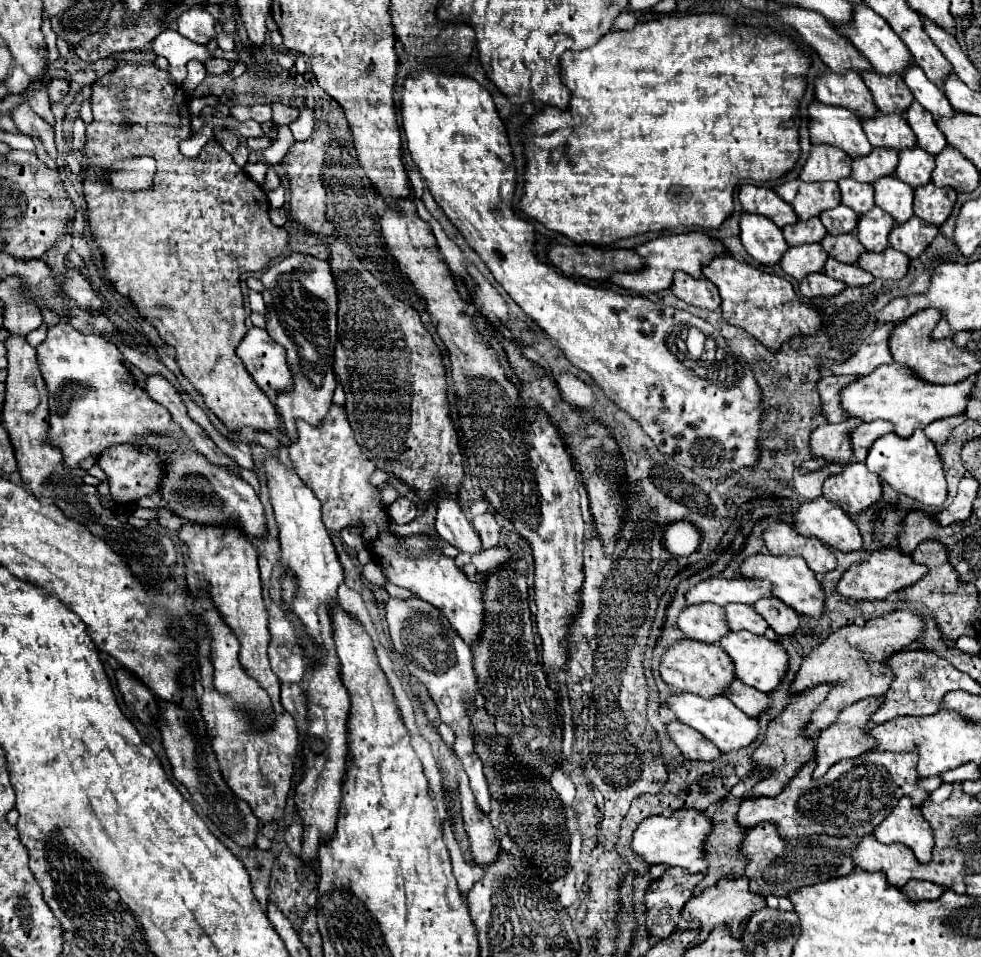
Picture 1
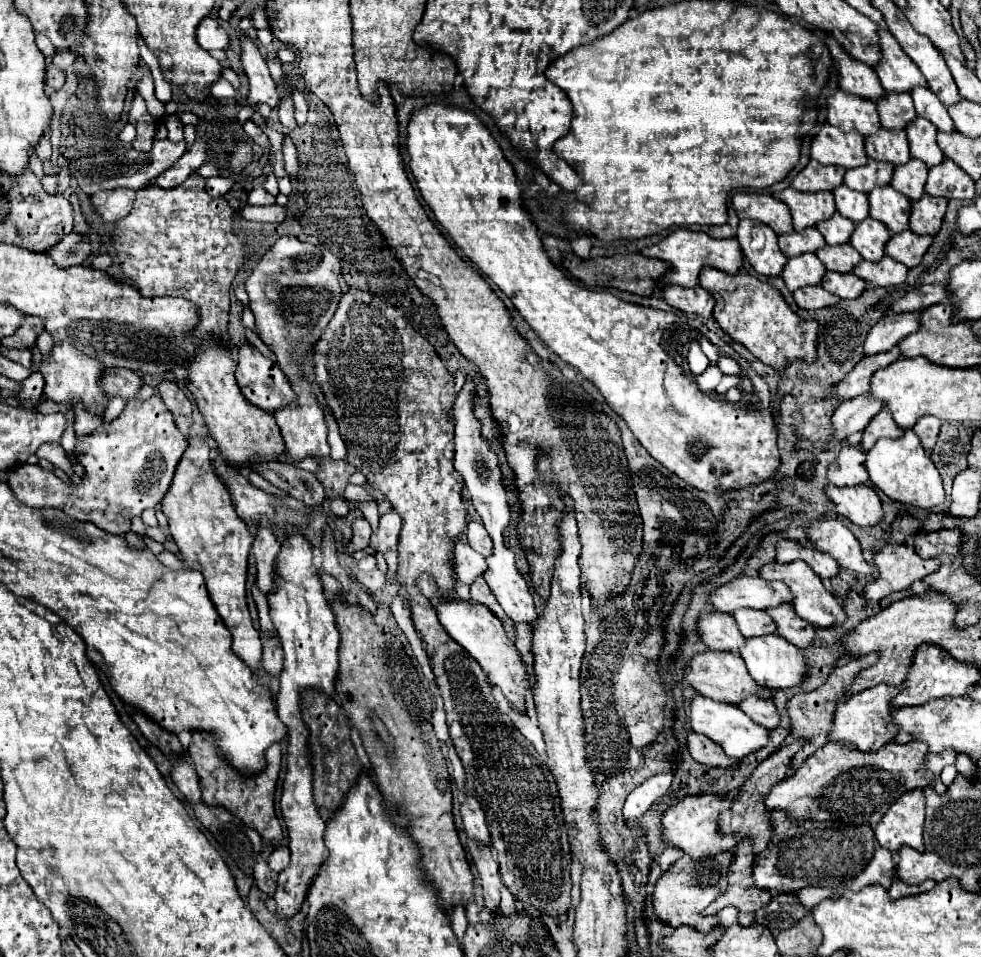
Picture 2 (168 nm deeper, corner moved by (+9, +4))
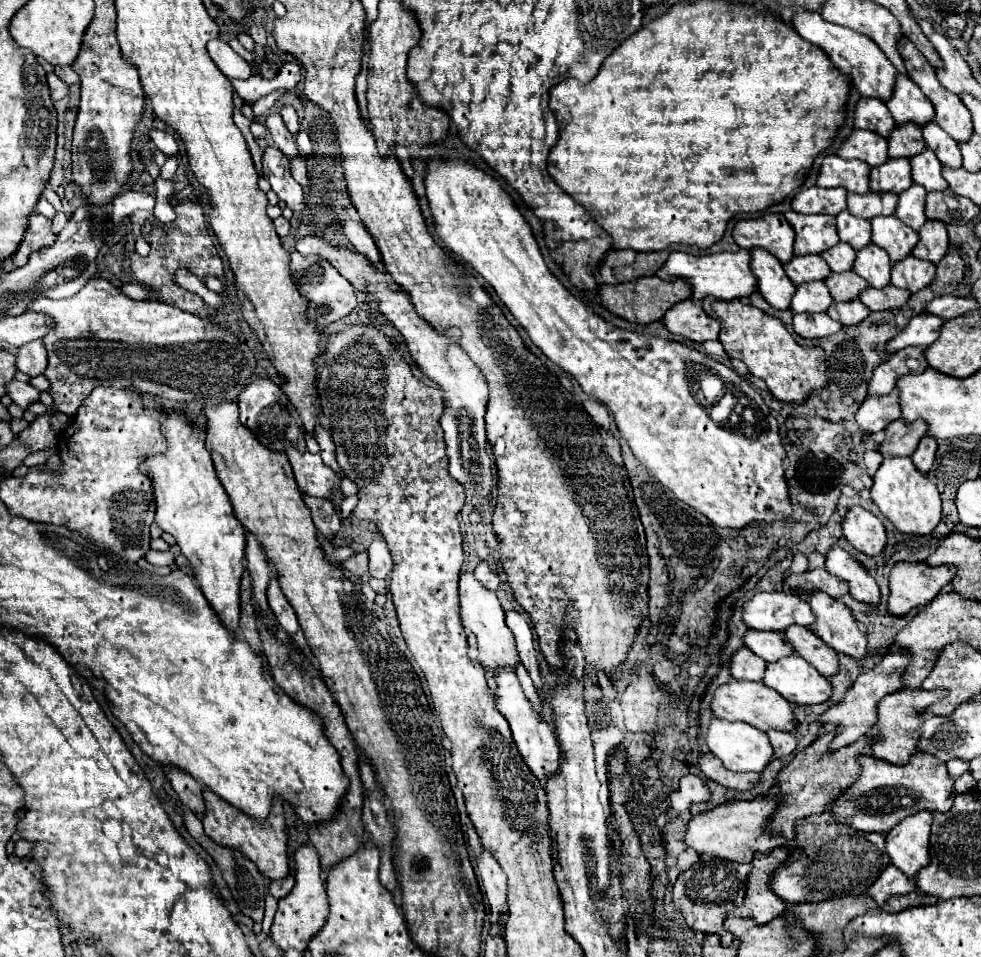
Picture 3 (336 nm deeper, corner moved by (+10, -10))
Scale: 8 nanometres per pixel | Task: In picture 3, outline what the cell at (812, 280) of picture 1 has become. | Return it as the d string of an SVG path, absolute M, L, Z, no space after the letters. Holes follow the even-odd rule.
M825 312L817 314L795 314L793 328L803 338L821 338L841 330L841 322L829 318Z

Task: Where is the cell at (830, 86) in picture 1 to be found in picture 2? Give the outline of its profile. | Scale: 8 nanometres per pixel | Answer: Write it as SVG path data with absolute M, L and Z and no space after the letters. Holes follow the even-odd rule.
M838 90L828 98L828 122L838 126L842 132L856 130L862 136L876 134L882 126L874 102L850 96L844 90Z

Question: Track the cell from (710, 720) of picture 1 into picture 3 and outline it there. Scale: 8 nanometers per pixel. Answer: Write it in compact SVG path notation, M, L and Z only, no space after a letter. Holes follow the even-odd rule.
M713 718L705 736L709 750L723 762L731 772L761 772L773 760L773 748L765 732L745 724L745 722L725 722Z

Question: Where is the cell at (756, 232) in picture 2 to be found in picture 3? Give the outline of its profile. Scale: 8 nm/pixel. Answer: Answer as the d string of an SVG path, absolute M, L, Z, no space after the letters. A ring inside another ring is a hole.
M753 248L751 250L751 262L749 262L755 278L757 288L761 296L773 306L773 308L789 308L789 300L795 292L795 284L785 276L783 264L765 248Z

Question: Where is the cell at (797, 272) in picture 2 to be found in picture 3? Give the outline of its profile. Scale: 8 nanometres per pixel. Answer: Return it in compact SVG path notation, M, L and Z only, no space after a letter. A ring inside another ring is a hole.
M813 280L797 286L795 296L791 300L791 310L797 312L827 312L833 298L829 296L829 288L825 288L823 280Z

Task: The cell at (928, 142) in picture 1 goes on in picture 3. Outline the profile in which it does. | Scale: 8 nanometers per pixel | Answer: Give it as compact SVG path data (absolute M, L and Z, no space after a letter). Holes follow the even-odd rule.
M925 148L921 154L911 158L913 180L921 184L925 190L945 190L947 182L941 176L941 162L931 148Z

